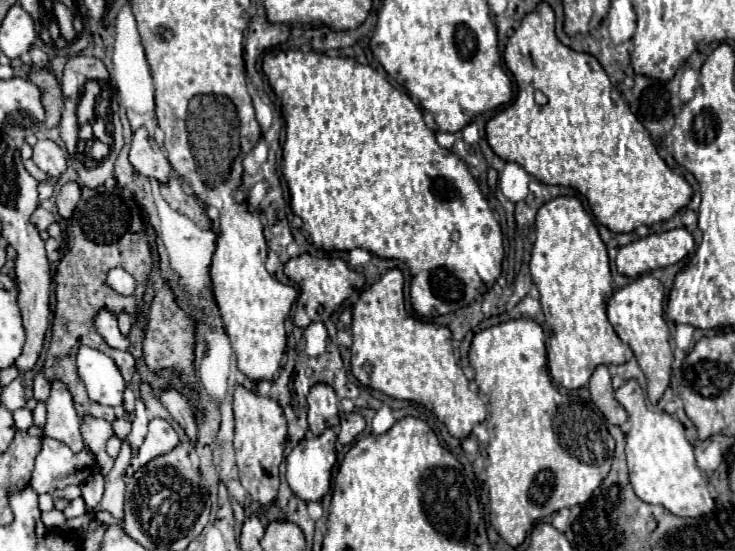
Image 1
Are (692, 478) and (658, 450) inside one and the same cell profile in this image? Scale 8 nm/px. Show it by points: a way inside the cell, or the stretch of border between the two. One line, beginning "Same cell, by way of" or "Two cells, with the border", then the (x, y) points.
Same cell, by way of (672, 474)

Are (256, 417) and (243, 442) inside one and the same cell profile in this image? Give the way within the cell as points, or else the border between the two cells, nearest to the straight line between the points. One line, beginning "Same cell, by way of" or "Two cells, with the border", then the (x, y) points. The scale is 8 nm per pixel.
Same cell, by way of (248, 429)

